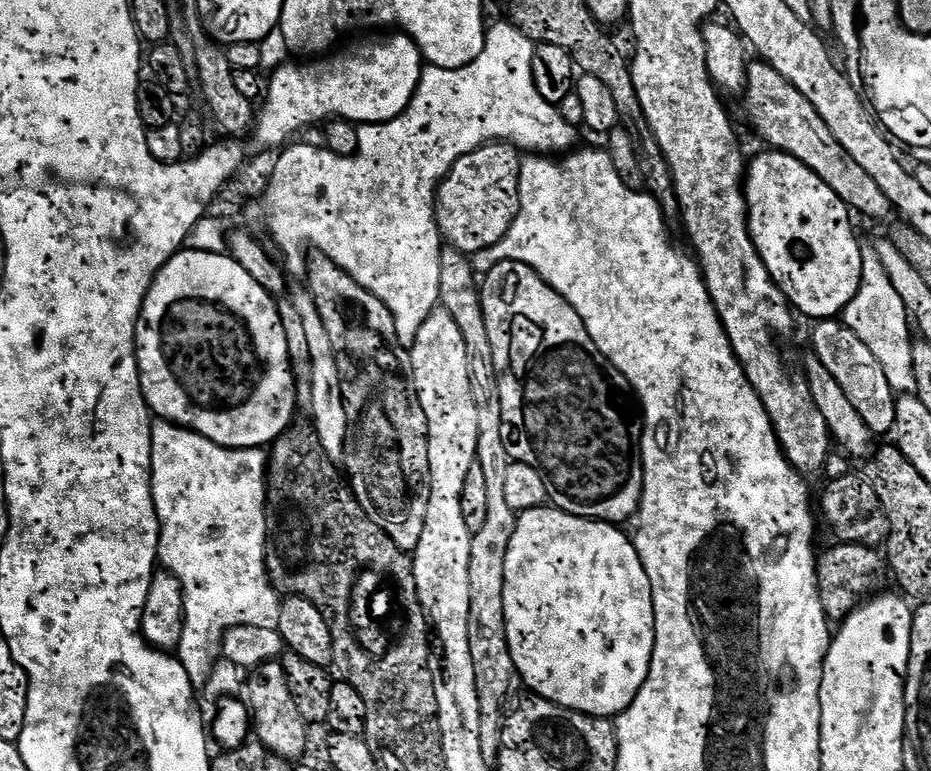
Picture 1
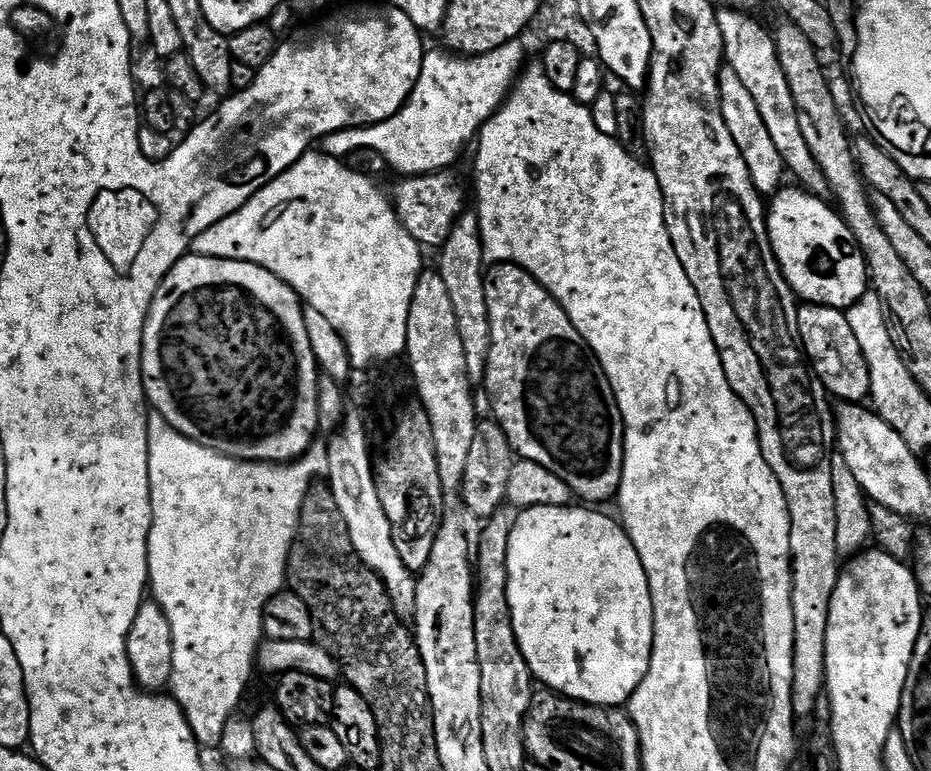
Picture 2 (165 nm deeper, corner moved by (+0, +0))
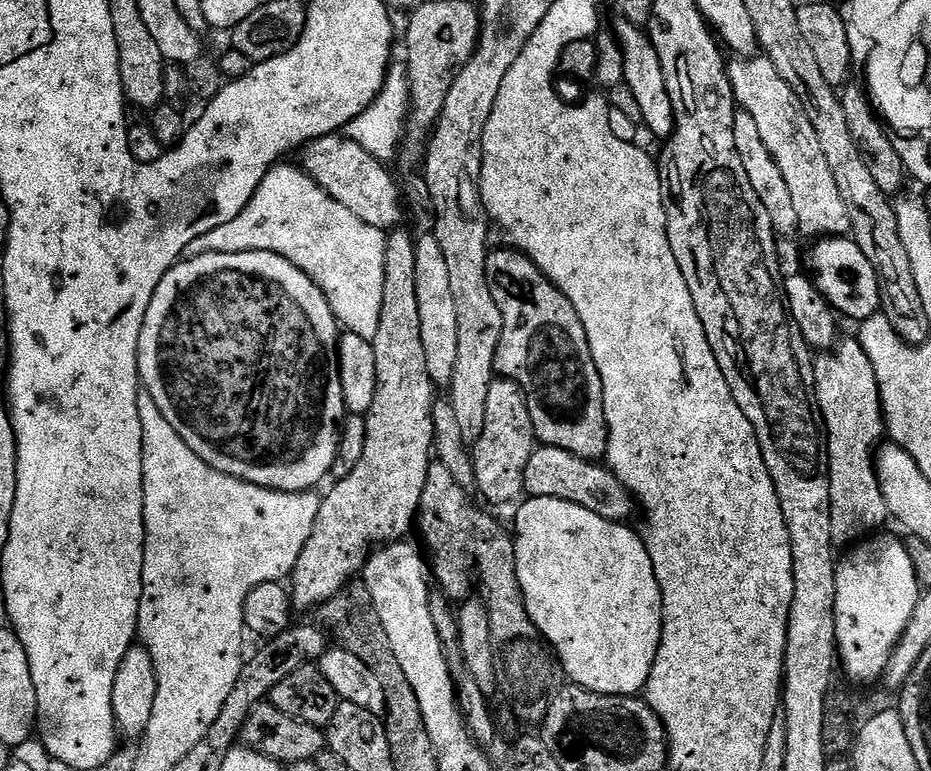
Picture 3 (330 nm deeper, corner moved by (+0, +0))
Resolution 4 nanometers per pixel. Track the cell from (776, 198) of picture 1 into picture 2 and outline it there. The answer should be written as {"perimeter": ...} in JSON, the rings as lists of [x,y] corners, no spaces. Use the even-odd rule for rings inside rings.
{"perimeter":[[[799,186],[788,187],[781,187],[771,197],[766,208],[768,237],[786,282],[801,301],[841,310],[853,308],[864,297],[865,292],[869,291],[870,277],[868,263],[864,260],[858,242],[852,239],[850,226],[829,201],[820,200]]]}

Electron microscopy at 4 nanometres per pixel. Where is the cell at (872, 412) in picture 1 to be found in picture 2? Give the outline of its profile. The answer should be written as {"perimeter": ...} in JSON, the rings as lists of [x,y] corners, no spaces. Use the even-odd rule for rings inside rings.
{"perimeter":[[[807,302],[797,307],[796,313],[798,334],[800,343],[804,346],[804,354],[824,387],[840,402],[867,401],[872,391],[870,370],[866,366],[862,346],[858,346],[858,338],[854,338],[854,330],[850,330],[847,315],[838,308]]]}

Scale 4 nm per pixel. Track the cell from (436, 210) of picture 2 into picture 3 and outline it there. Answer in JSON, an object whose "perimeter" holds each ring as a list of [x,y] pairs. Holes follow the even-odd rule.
{"perimeter":[[[340,134],[323,136],[313,140],[303,149],[302,167],[330,198],[342,202],[350,214],[358,214],[366,226],[392,230],[401,223],[404,216],[405,201],[402,199],[402,188],[387,172],[385,161],[372,156],[358,142],[349,140]]]}

